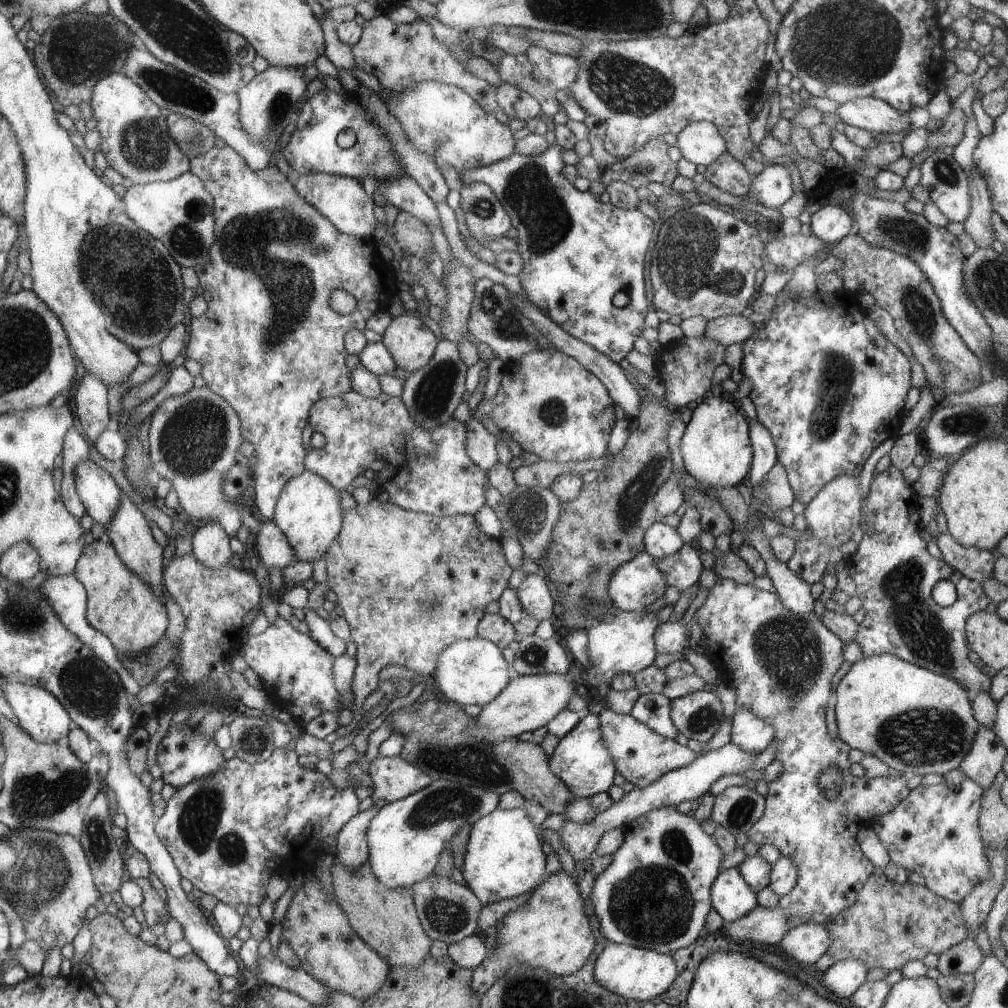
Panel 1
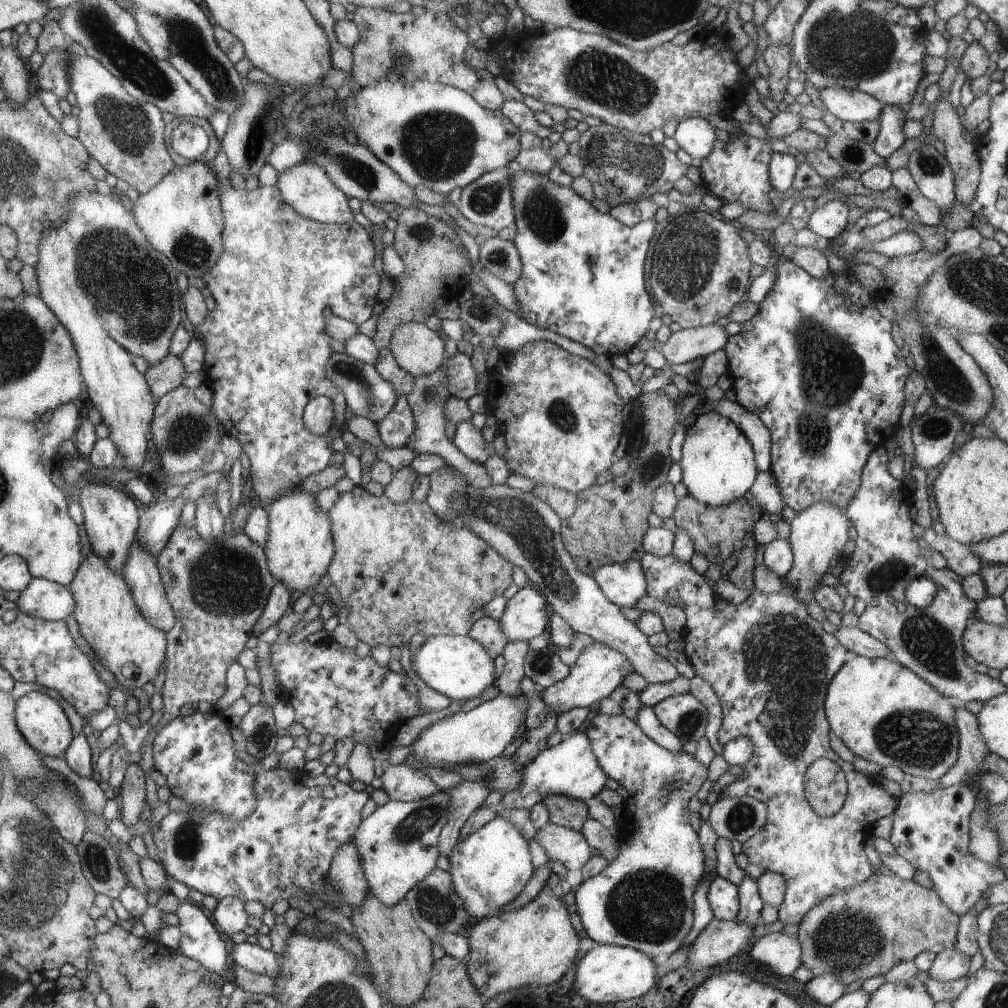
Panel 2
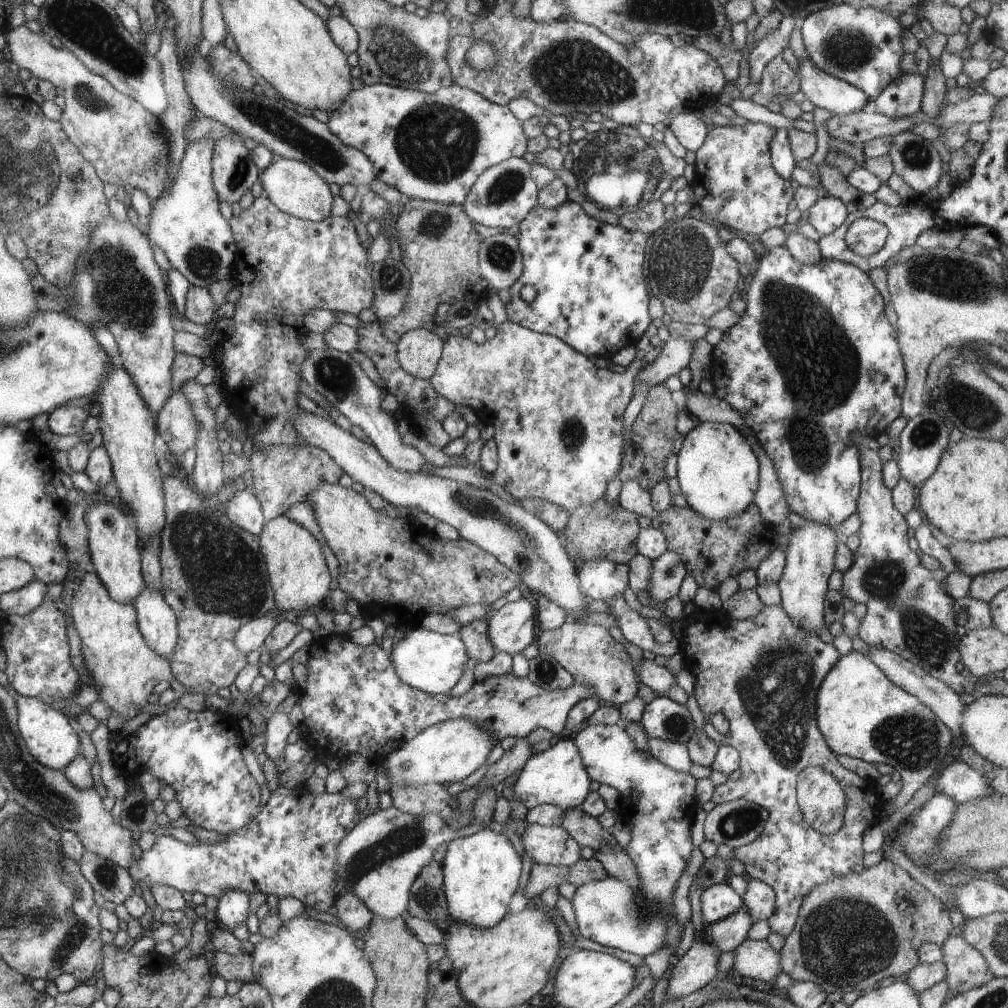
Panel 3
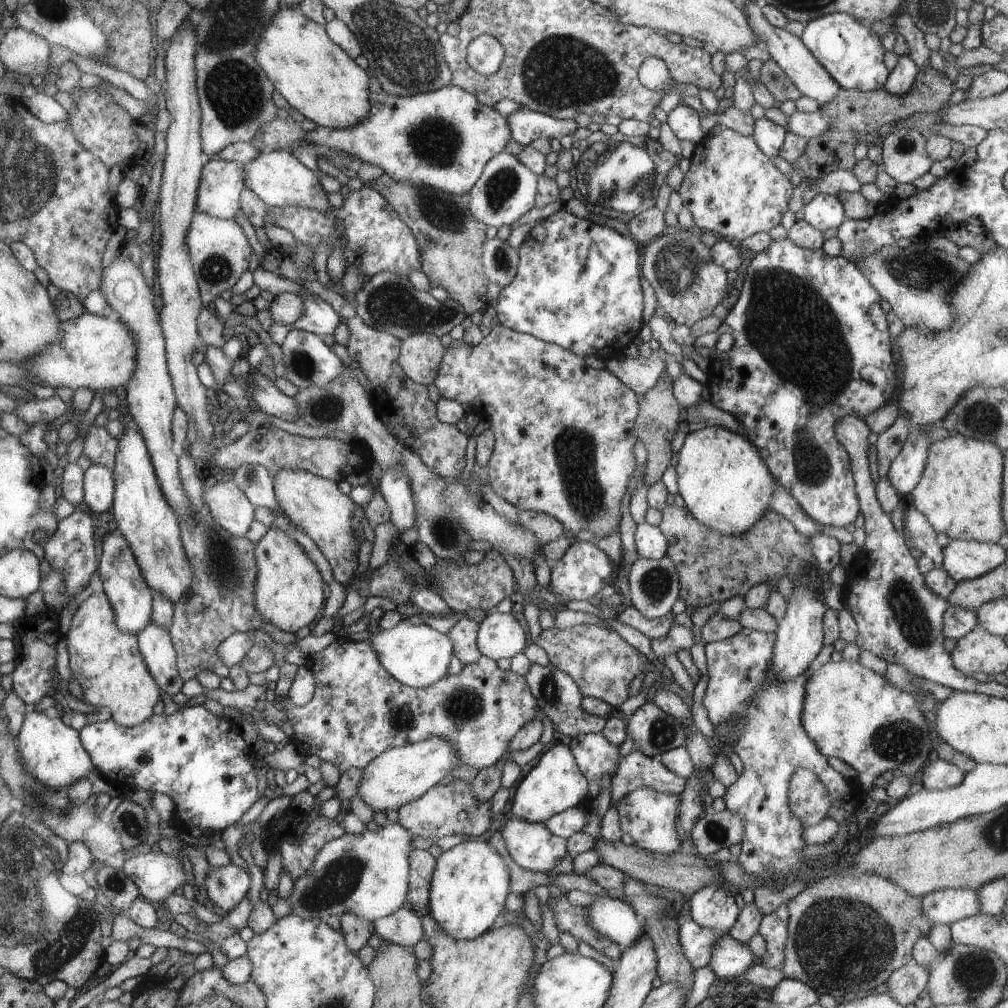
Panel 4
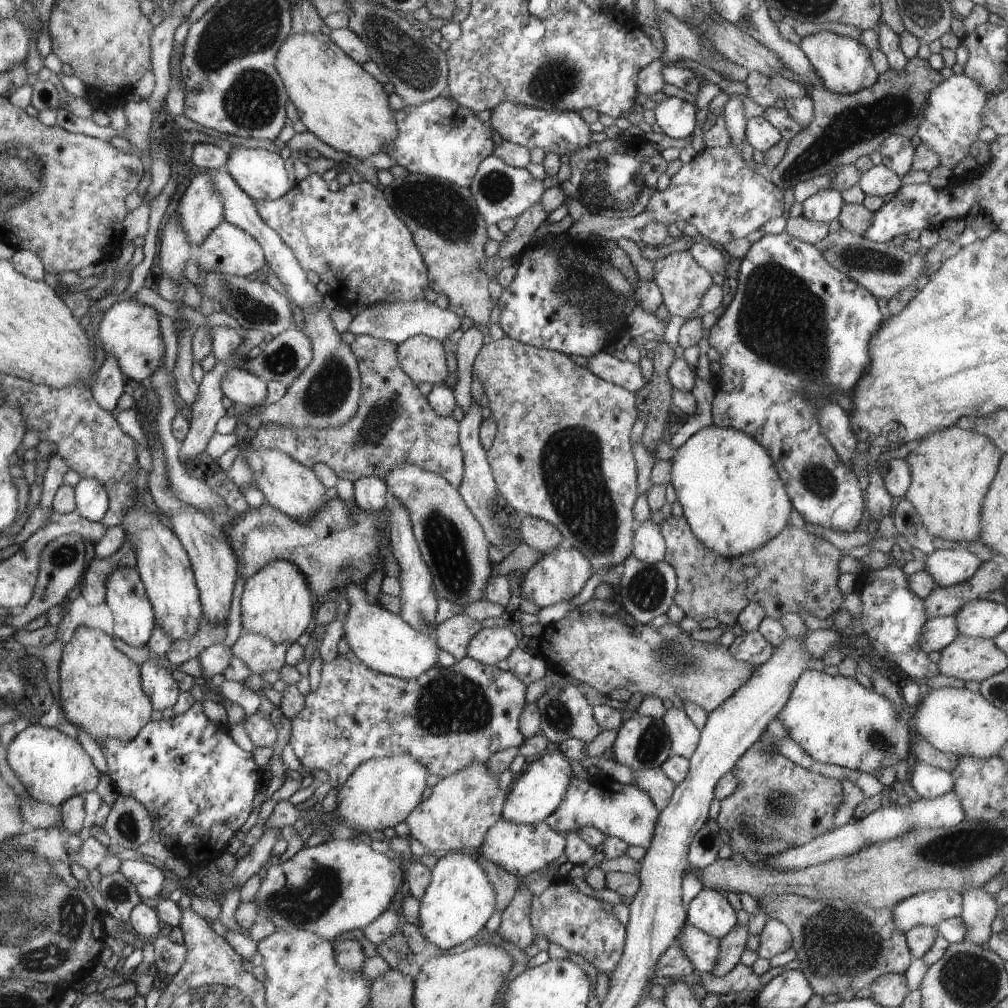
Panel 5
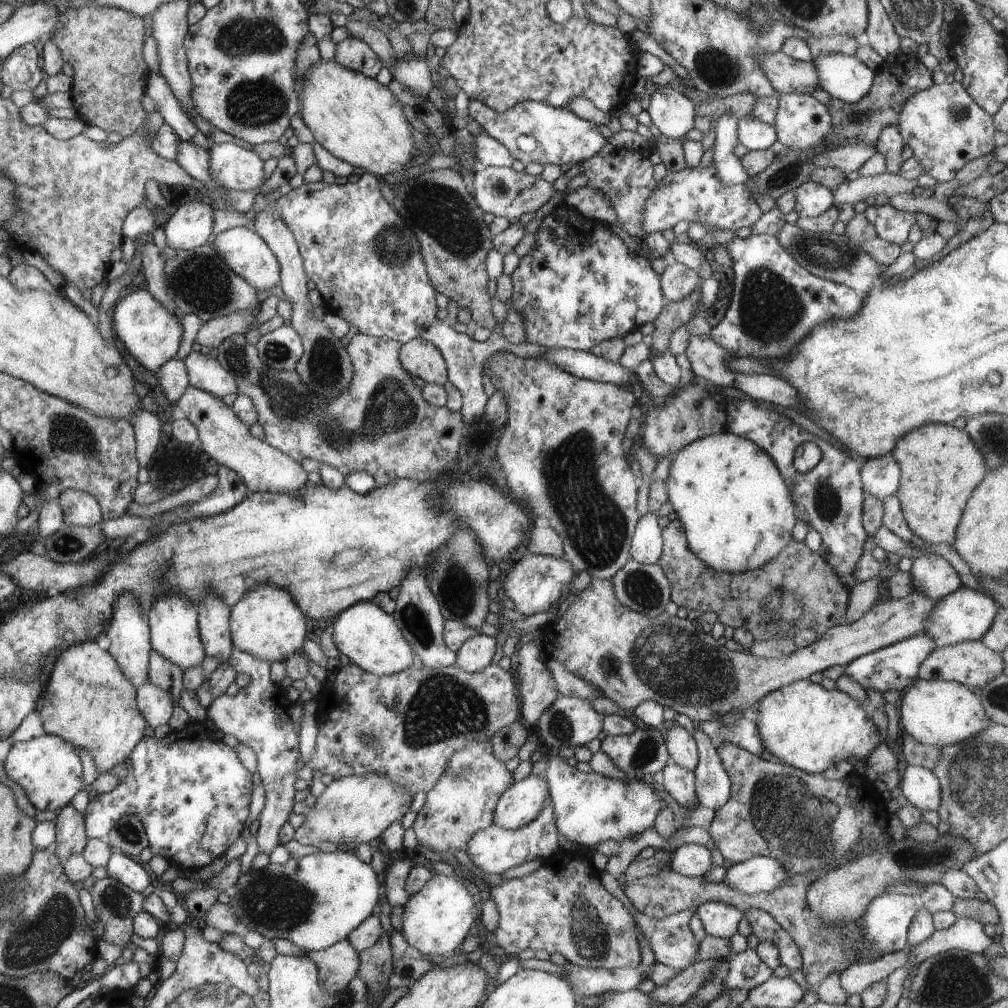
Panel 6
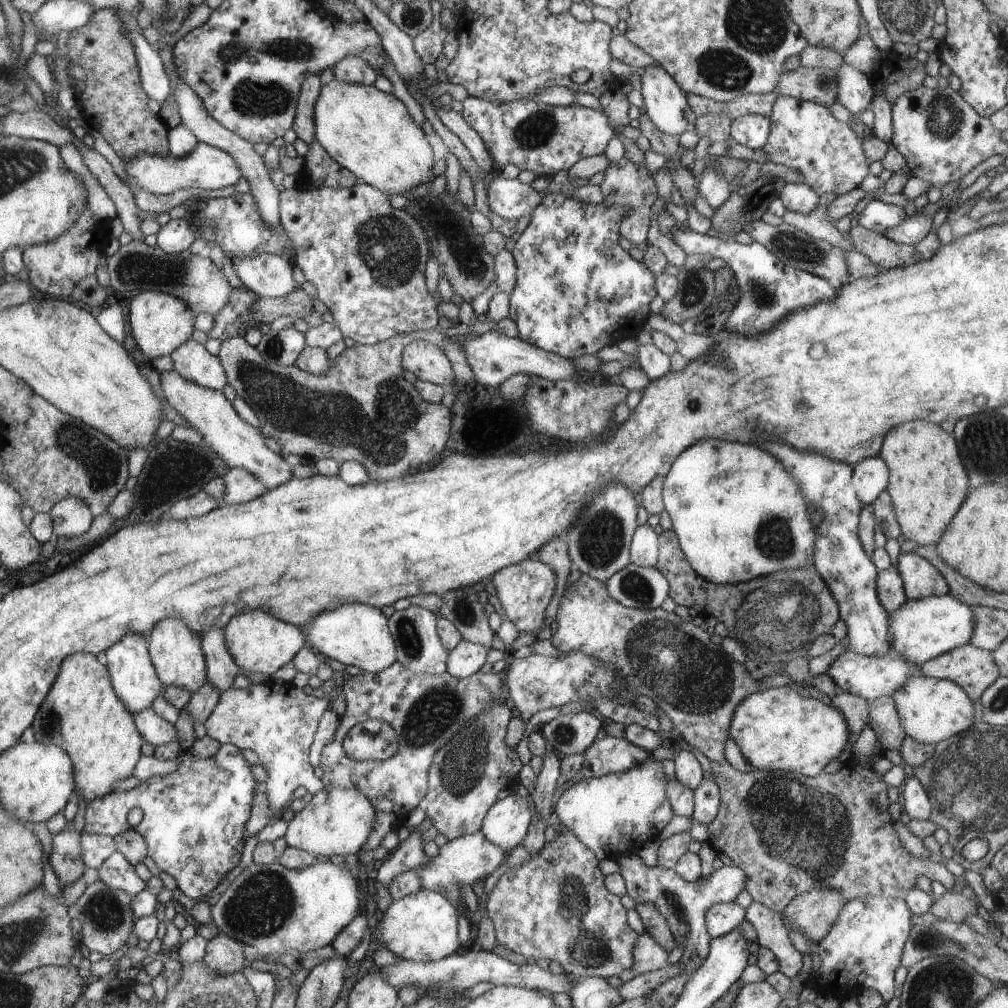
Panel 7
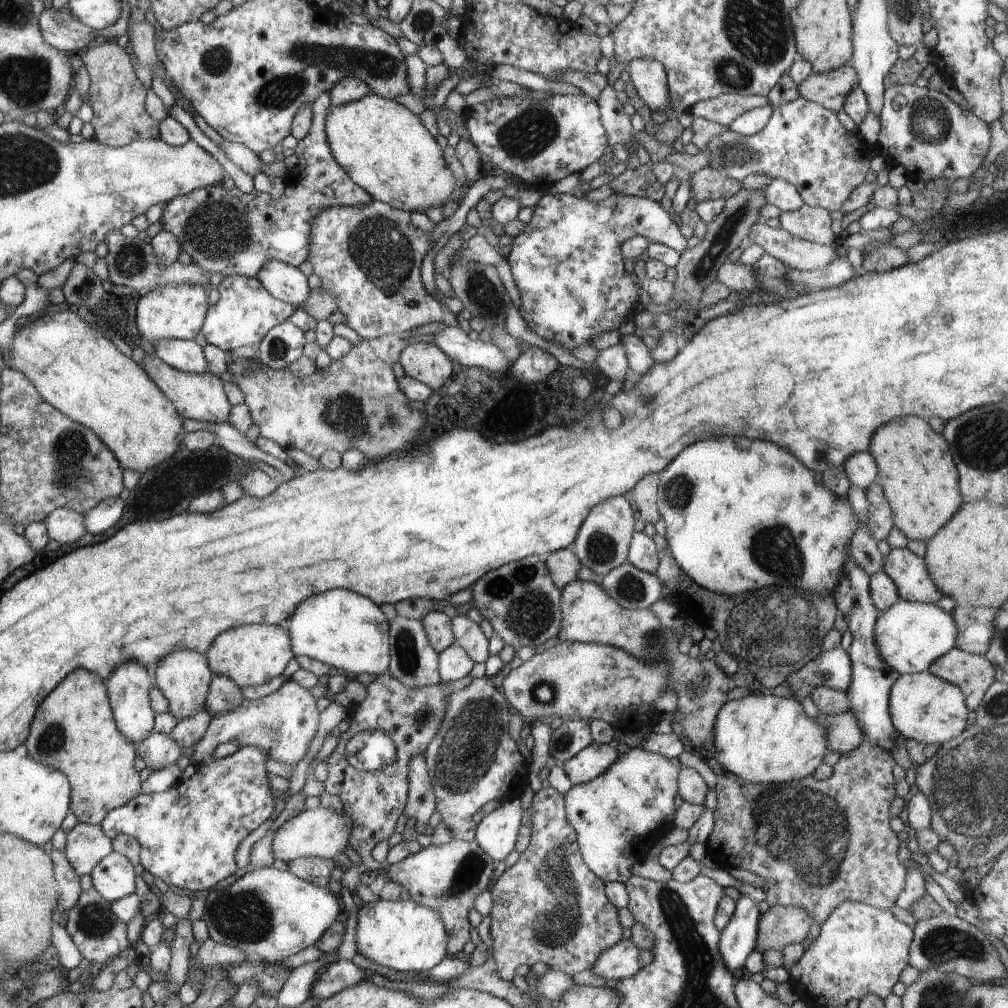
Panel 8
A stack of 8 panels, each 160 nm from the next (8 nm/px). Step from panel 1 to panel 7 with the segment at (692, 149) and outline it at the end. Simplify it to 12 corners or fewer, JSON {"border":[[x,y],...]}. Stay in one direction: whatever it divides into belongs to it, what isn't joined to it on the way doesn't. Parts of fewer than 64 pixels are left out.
{"border":[[661,67],[645,68],[644,111],[660,132],[680,136],[697,117]]}

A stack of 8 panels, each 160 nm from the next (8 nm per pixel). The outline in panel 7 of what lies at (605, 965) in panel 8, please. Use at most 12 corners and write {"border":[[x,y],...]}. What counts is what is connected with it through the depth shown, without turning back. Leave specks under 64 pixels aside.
{"border":[[644,932],[634,944],[634,974],[667,966],[670,952]]}

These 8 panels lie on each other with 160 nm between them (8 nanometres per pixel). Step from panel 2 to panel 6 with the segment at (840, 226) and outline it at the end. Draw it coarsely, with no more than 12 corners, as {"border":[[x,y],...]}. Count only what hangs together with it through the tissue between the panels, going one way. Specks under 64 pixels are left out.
{"border":[[813,181],[796,188],[795,211],[818,217],[835,205],[832,191]]}

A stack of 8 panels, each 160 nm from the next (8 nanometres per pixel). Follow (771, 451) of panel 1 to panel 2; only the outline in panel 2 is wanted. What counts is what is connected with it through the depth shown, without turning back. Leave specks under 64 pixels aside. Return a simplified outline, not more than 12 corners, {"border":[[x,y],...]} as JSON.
{"border":[[736,401],[713,402],[752,445],[760,471],[770,471],[771,436],[766,425]]}

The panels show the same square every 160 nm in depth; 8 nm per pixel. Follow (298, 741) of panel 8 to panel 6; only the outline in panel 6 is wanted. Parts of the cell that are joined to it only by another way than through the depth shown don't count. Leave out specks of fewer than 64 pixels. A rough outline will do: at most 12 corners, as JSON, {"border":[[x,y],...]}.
{"border":[[233,646],[250,686],[208,719],[258,758],[266,788],[258,851],[270,854],[294,806],[304,704],[282,708],[272,662]]}

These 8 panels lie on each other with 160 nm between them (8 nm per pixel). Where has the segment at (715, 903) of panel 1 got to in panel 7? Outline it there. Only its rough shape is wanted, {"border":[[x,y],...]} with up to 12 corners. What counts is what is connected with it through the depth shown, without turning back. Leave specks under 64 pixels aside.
{"border":[[735,901],[706,910],[711,939],[738,930],[745,910]]}

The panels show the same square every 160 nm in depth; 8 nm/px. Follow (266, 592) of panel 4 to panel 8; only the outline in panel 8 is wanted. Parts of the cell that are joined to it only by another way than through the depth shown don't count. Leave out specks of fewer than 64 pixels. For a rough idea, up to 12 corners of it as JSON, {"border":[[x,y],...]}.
{"border":[[249,624],[205,652],[238,688],[264,685],[294,657],[290,632]]}

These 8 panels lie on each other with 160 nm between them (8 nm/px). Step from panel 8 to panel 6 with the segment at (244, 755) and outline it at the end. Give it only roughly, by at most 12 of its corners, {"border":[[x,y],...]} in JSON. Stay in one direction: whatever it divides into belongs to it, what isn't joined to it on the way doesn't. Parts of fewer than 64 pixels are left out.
{"border":[[204,722],[134,748],[87,838],[134,816],[153,855],[207,870],[252,774]]}

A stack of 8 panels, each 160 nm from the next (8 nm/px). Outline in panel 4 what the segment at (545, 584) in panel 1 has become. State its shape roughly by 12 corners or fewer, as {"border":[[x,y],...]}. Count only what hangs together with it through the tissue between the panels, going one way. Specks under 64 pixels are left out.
{"border":[[495,610],[480,623],[483,656],[512,659],[527,648],[512,612]]}

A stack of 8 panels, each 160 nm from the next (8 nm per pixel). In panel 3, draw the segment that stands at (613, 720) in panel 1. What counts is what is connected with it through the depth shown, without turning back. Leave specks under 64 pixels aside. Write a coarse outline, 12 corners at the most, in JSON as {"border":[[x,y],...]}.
{"border":[[621,724],[576,734],[589,777],[630,804],[640,889],[610,876],[571,901],[584,938],[664,948],[695,848],[690,773]]}

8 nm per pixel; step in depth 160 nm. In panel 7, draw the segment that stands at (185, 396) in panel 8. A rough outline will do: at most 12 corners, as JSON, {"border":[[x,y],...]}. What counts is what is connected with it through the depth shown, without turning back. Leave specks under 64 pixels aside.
{"border":[[160,373],[168,404],[229,469],[266,490],[294,478],[223,392]]}

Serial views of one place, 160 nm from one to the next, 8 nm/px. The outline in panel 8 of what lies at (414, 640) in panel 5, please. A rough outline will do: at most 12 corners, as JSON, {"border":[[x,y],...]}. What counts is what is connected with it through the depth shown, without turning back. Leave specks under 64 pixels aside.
{"border":[[348,590],[279,625],[294,657],[342,673],[388,670],[388,620]]}

